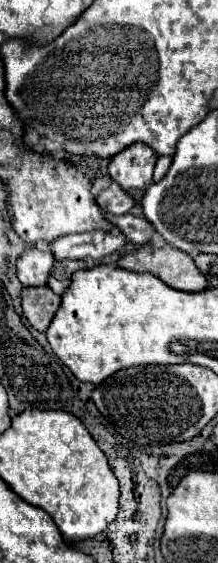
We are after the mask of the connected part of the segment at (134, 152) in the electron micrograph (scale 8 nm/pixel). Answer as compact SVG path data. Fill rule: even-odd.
M139 142L113 156L107 170L113 182L117 182L125 192L131 192L143 190L153 182L155 162L155 150Z

